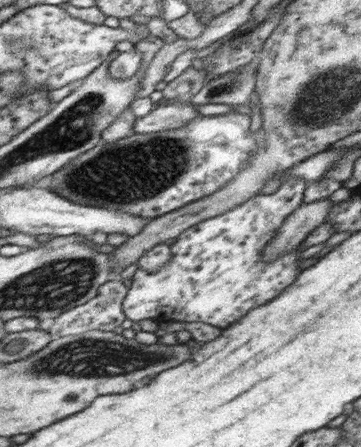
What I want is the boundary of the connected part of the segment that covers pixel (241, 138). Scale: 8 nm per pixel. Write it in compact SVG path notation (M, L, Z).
M229 113L223 116L199 115L185 126L170 131L133 133L113 142L102 140L95 148L84 152L51 176L51 190L77 204L120 210L154 219L211 196L231 183L255 160L258 153L256 135L251 131L251 115Z

